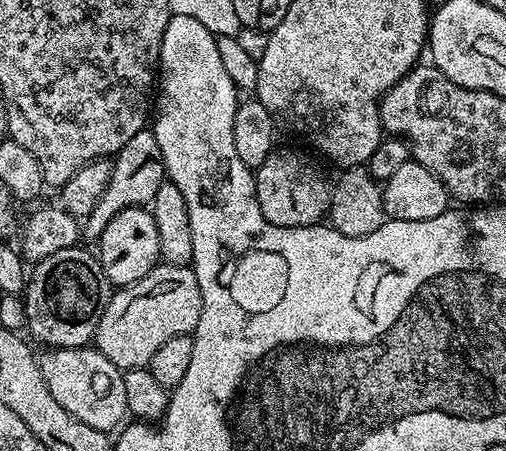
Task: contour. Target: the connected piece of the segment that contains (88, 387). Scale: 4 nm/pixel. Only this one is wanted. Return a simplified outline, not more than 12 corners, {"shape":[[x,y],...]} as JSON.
{"shape":[[51,348],[52,398],[104,433],[127,419],[123,369],[97,348]]}

